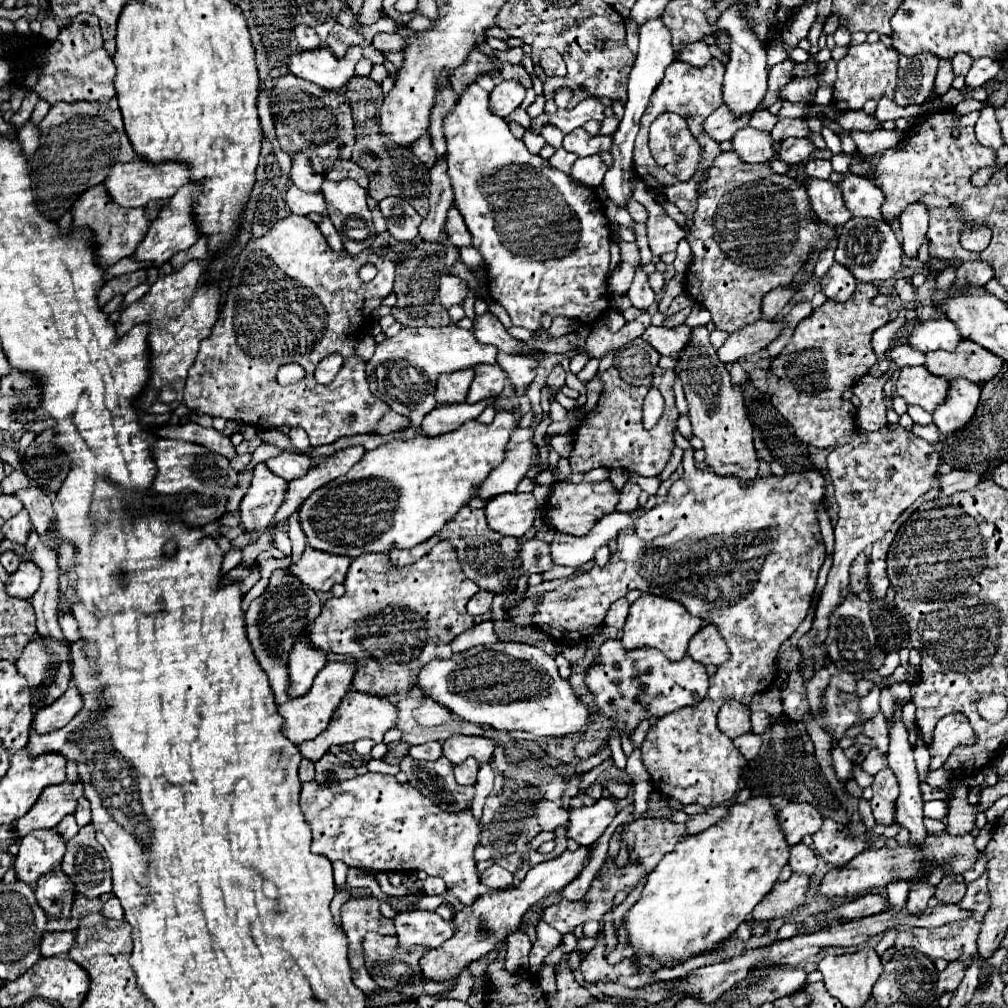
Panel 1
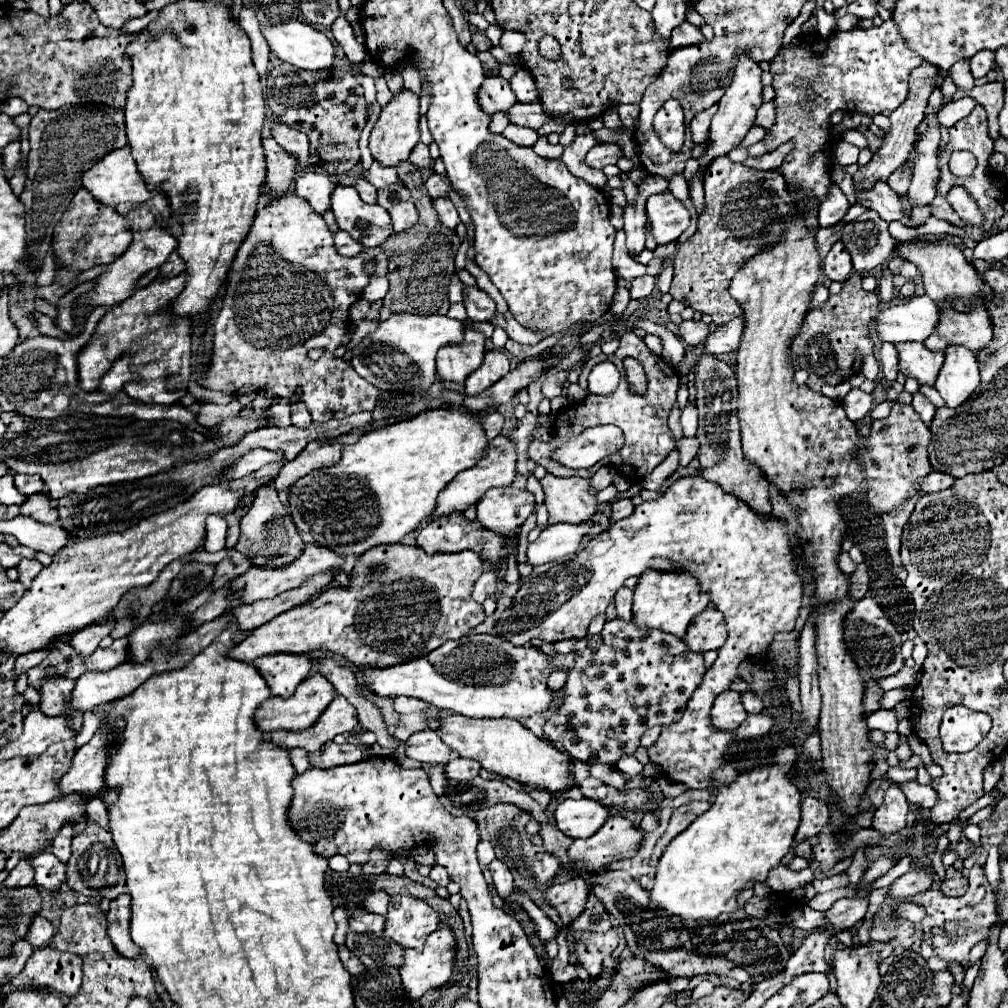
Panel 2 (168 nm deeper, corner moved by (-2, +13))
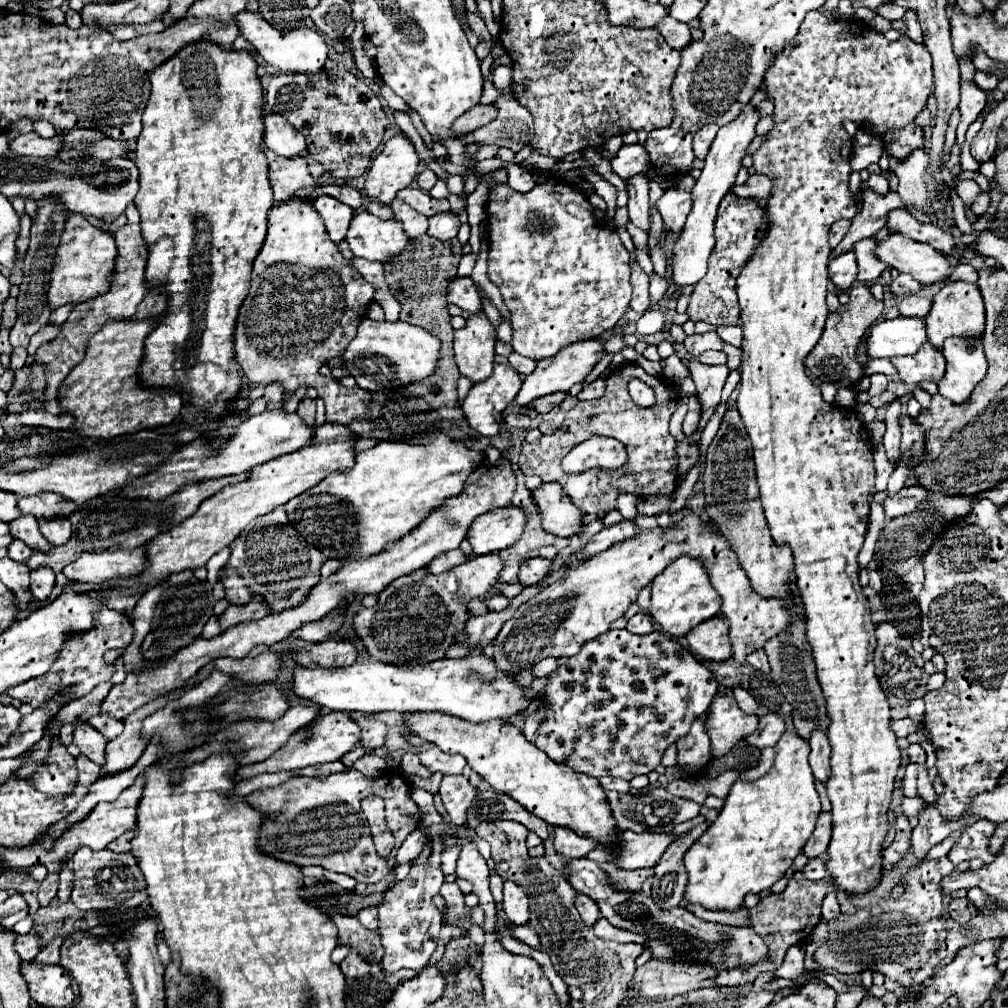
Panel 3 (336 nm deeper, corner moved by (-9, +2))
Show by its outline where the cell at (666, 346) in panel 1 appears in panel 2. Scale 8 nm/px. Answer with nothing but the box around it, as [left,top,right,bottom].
[678,320,710,346]

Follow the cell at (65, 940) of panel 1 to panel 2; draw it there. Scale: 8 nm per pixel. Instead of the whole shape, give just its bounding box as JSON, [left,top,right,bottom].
[26,916,54,948]

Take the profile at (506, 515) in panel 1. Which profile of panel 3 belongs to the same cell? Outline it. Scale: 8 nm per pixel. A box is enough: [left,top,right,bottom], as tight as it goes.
[467,505,527,555]

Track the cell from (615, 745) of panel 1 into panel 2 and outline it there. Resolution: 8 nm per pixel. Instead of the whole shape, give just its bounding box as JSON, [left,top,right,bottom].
[618,756,644,776]

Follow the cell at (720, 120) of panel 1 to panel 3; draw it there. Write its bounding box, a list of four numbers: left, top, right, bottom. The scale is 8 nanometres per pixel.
[693,125,719,159]

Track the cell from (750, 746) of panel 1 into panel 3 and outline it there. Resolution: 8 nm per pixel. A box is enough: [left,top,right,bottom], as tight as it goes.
[745,713,785,749]

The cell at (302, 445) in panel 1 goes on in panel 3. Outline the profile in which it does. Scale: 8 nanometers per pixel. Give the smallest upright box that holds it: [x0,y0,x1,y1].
[297,397,315,425]

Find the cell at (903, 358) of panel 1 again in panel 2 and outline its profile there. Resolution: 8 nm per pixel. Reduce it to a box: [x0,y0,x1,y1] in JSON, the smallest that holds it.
[880,344,898,390]

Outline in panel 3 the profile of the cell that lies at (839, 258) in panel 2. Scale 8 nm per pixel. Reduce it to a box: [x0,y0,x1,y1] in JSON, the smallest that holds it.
[829,251,857,289]

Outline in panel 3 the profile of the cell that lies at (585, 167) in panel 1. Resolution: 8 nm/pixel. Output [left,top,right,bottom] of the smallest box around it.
[611,145,649,179]

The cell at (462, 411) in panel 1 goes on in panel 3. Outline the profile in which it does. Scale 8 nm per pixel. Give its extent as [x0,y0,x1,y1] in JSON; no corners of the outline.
[515,339,603,405]

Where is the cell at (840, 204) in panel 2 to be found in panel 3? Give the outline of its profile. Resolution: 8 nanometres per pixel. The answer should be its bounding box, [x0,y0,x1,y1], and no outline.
[829,219,851,247]

